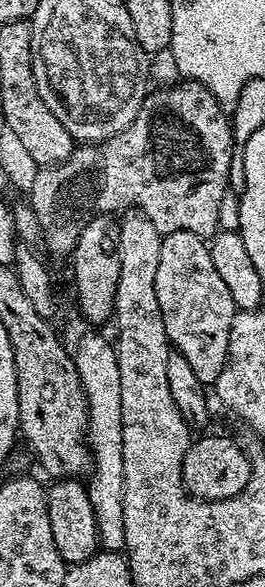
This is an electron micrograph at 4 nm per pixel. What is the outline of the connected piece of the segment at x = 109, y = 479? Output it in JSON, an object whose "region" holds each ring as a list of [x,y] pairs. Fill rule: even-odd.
{"region":[[[88,330],[82,335],[76,348],[73,347],[73,360],[75,369],[78,370],[79,381],[82,382],[83,392],[87,395],[88,402],[88,447],[92,452],[93,470],[88,478],[87,489],[90,504],[94,509],[94,518],[98,544],[105,552],[120,552],[124,547],[124,527],[122,526],[122,378],[118,374],[118,354],[116,345],[111,339],[96,333],[99,331]]]}

